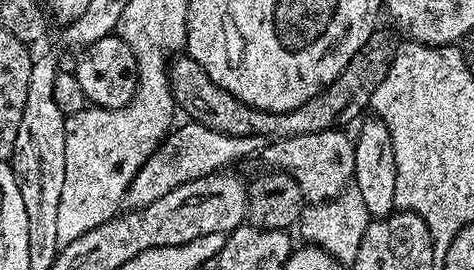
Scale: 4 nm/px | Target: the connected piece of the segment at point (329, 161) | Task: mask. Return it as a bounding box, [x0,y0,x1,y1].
[263,130,354,201]

